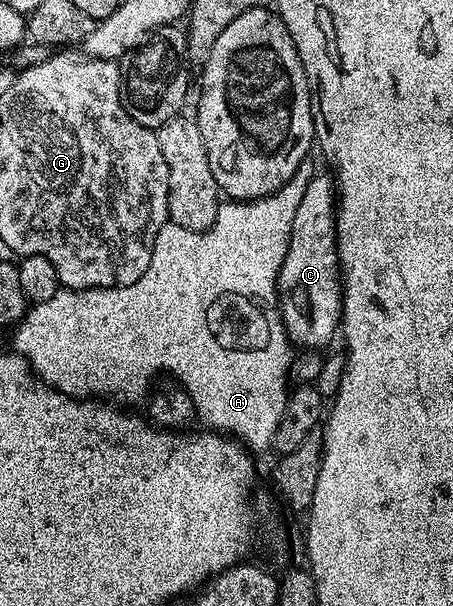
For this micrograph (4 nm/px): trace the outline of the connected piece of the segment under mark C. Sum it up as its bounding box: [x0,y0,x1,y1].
[276,171,344,351]

